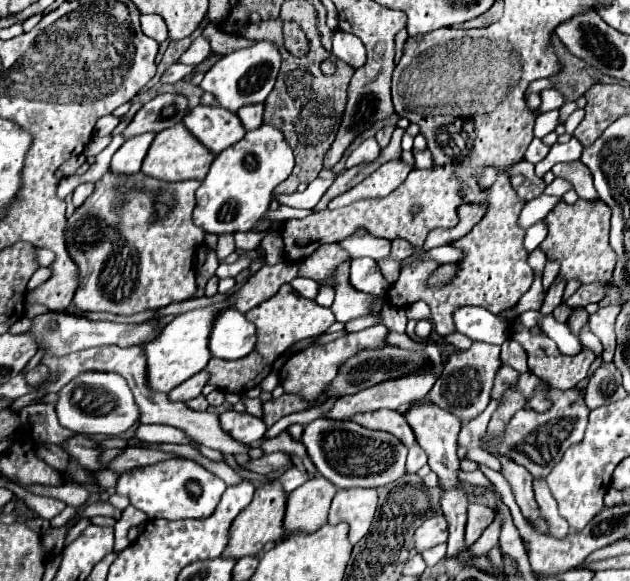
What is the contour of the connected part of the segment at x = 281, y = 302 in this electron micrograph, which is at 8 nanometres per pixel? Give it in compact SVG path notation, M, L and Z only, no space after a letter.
M283 285L275 297L263 301L259 307L251 309L247 319L251 323L255 323L257 327L257 345L255 349L239 359L239 361L221 361L221 359L211 359L209 365L205 367L209 373L211 373L211 379L209 383L219 387L221 391L231 391L231 393L243 393L247 391L249 387L255 387L259 385L269 373L271 373L271 367L273 367L273 361L285 353L285 349L293 347L297 341L301 339L309 339L309 337L317 337L321 333L325 333L335 317L331 313L331 309L325 309L325 307L319 307L315 301L311 299L305 299L303 295L295 295L295 289L291 285Z

